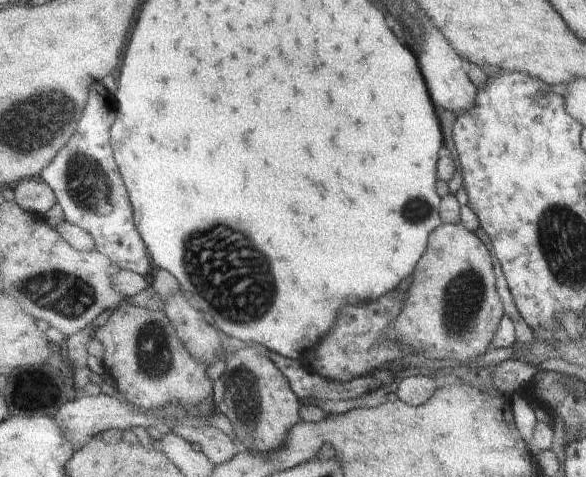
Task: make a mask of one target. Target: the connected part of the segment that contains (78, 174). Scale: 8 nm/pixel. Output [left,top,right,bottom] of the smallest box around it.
[40,81,153,278]

